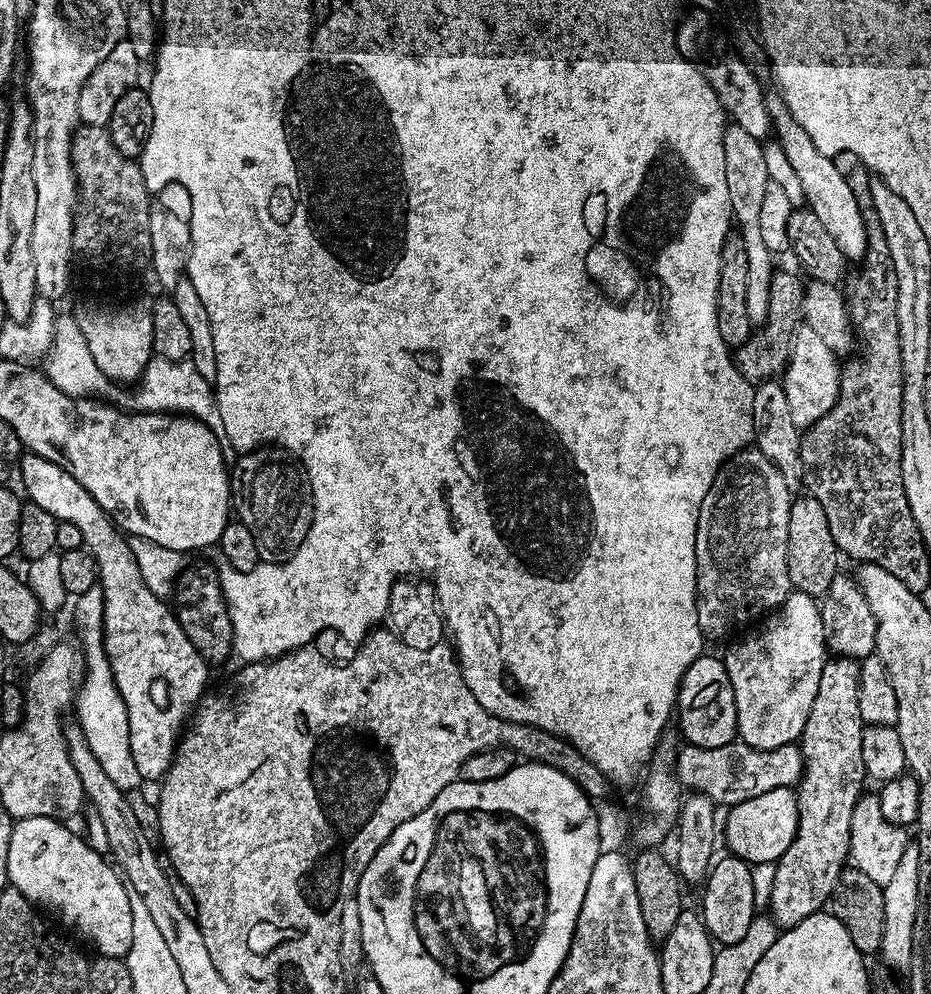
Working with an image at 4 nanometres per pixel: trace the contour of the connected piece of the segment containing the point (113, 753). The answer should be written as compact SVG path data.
M94 587L81 596L75 597L76 632L78 643L84 652L84 680L76 690L74 701L75 723L79 724L94 758L98 758L102 770L106 770L114 786L129 790L139 789L142 781L138 766L134 766L134 754L130 754L130 726L122 694L112 677L108 655L104 652L102 625L104 622L104 594Z

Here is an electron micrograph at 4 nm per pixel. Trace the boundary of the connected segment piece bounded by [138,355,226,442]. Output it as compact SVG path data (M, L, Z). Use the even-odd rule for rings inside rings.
M153 355L144 367L144 374L138 381L140 387L141 412L170 412L200 420L212 431L220 441L226 441L226 426L222 426L222 414L218 414L216 394L213 385L198 370L194 370L191 359L167 360Z

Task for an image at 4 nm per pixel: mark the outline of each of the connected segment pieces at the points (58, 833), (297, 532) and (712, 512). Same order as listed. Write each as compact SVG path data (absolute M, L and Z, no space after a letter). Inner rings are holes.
M26 818L15 821L10 834L10 850L6 854L8 884L17 888L37 909L45 913L53 912L62 923L77 928L96 947L93 949L99 955L124 958L128 955L134 934L129 887L121 873L107 859L104 861L87 842L85 837L75 836L63 822L54 818Z
M276 446L257 447L251 452L243 453L239 459L230 468L235 515L254 534L254 542L258 542L258 554L263 563L285 564L296 553L298 546L302 546L312 525L312 487L308 484L307 475L299 463L290 459L289 453Z
M749 446L742 452L735 452L732 459L725 463L721 472L716 476L716 480L711 483L706 498L702 498L696 527L696 613L698 620L695 624L699 626L700 633L705 638L724 636L735 624L744 624L747 620L754 619L755 616L763 617L771 613L784 604L788 595L794 591L788 573L788 523L790 522L790 506L794 498L788 492L790 492L790 486L786 478L782 478L778 466L774 466L774 462L770 462L770 458L766 458L766 454L762 454L755 446Z

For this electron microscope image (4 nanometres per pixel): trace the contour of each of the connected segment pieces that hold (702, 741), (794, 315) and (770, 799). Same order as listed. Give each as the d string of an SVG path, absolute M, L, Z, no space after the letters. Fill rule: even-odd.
M702 654L691 664L680 680L680 687L676 693L675 715L680 715L680 732L685 736L688 744L699 748L713 748L726 746L737 739L736 707L734 706L734 686L730 686L730 674L726 674L726 666L719 655L708 656Z
M775 271L770 284L770 301L767 320L759 330L753 331L744 344L734 350L734 363L738 374L749 380L753 386L763 380L779 377L788 364L788 355L792 349L792 334L802 323L802 301L806 284L792 272Z
M792 788L766 791L733 805L726 820L726 842L734 856L753 864L777 862L797 834L797 804Z

